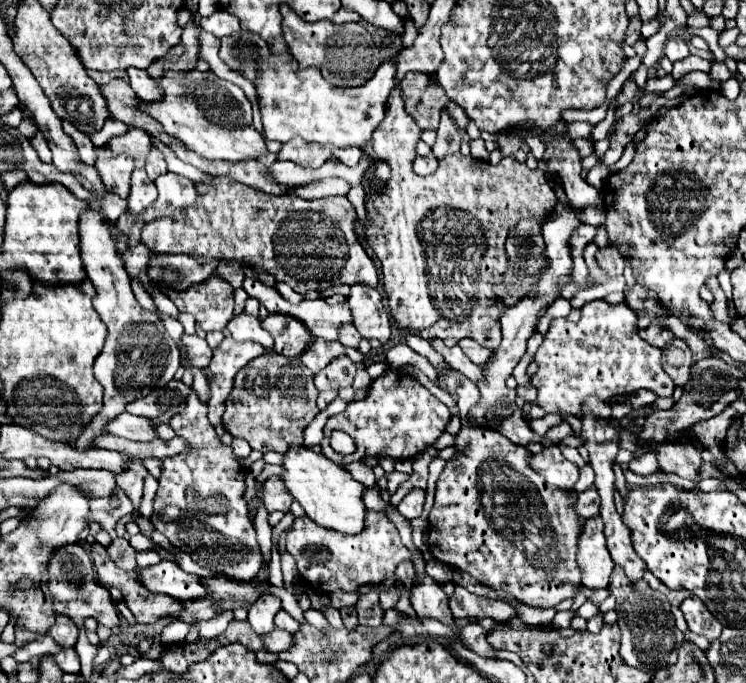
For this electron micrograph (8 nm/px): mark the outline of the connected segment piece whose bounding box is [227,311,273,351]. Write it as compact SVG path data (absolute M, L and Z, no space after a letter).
M245 311L239 313L239 315L233 315L231 321L229 321L229 325L227 325L227 329L229 329L231 337L237 339L237 341L247 341L247 339L249 341L257 341L267 351L273 345L273 337L265 329L259 327L259 319L253 317L253 315L249 315L249 313L245 313Z

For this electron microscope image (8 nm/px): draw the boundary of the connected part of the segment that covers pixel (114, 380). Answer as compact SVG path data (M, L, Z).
M87 211L81 215L79 233L81 233L83 265L87 277L97 289L97 295L93 297L93 307L109 329L105 347L93 365L95 377L105 389L103 409L91 419L91 423L87 425L87 429L83 431L83 435L75 445L79 451L87 451L95 447L95 439L109 435L109 431L105 429L107 423L111 423L117 415L121 415L131 401L135 401L137 397L145 397L153 389L157 389L161 381L171 381L181 363L179 363L179 349L165 331L163 321L153 311L147 311L137 303L131 291L131 279L123 263L119 261L115 245L111 241L107 221L97 213Z

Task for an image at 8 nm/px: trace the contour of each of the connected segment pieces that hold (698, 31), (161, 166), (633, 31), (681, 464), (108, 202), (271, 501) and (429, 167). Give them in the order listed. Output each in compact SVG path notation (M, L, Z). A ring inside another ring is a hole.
M687 25L684 27L684 30L688 35L700 36L707 42L710 51L715 55L716 62L724 62L726 54L718 44L719 34L715 30L710 29L712 28L692 28Z
M153 145L153 149L151 149L151 153L147 155L147 165L145 165L145 171L147 173L165 173L165 159L163 159L163 155L155 149L155 145Z
M635 17L635 19L631 19L631 23L629 23L629 27L627 27L627 39L625 39L625 43L627 45L635 45L637 41L639 41L639 37L641 37L641 19L639 17Z
M655 443L651 449L657 451L659 469L667 473L677 473L679 477L685 477L689 481L699 483L701 481L701 451L691 443Z
M109 193L103 201L103 207L105 207L105 215L111 219L111 221L117 221L119 215L123 215L127 211L127 201L121 199L121 197L115 197L113 193Z
M269 477L263 485L265 489L265 507L267 511L287 511L293 503L293 497L285 489L285 481L281 477Z
M433 155L427 157L417 157L413 163L413 169L417 175L431 175L437 169L437 159ZM433 159L433 161L431 161Z

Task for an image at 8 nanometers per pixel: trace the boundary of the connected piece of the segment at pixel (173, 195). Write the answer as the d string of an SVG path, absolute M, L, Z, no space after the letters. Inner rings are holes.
M167 172L159 176L154 183L159 189L159 197L151 205L151 209L147 209L139 215L141 225L155 219L155 217L171 215L173 211L195 203L195 197L197 197L195 183L191 183L189 179L183 176Z

